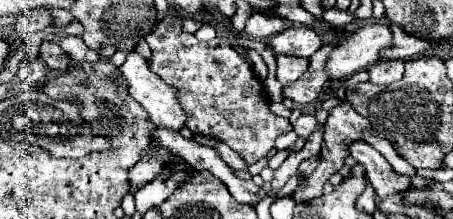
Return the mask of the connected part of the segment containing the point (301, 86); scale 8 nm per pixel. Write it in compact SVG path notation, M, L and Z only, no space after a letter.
M324 45L322 51L316 51L316 55L310 57L308 71L298 81L282 87L284 99L304 105L304 103L312 103L318 97L318 93L322 91L322 85L328 81L328 75L324 71L324 63L326 63L326 57L332 51L332 47L334 45Z

